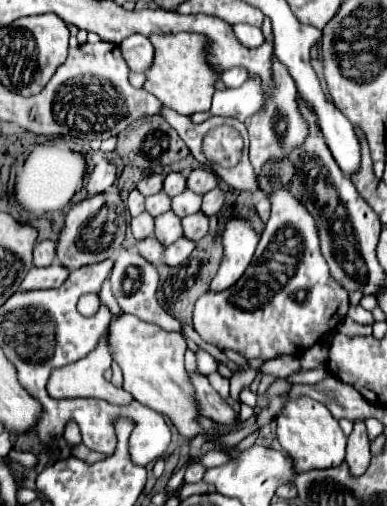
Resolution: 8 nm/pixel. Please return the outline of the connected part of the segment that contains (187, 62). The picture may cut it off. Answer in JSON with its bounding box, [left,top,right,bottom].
[144,33,220,115]

